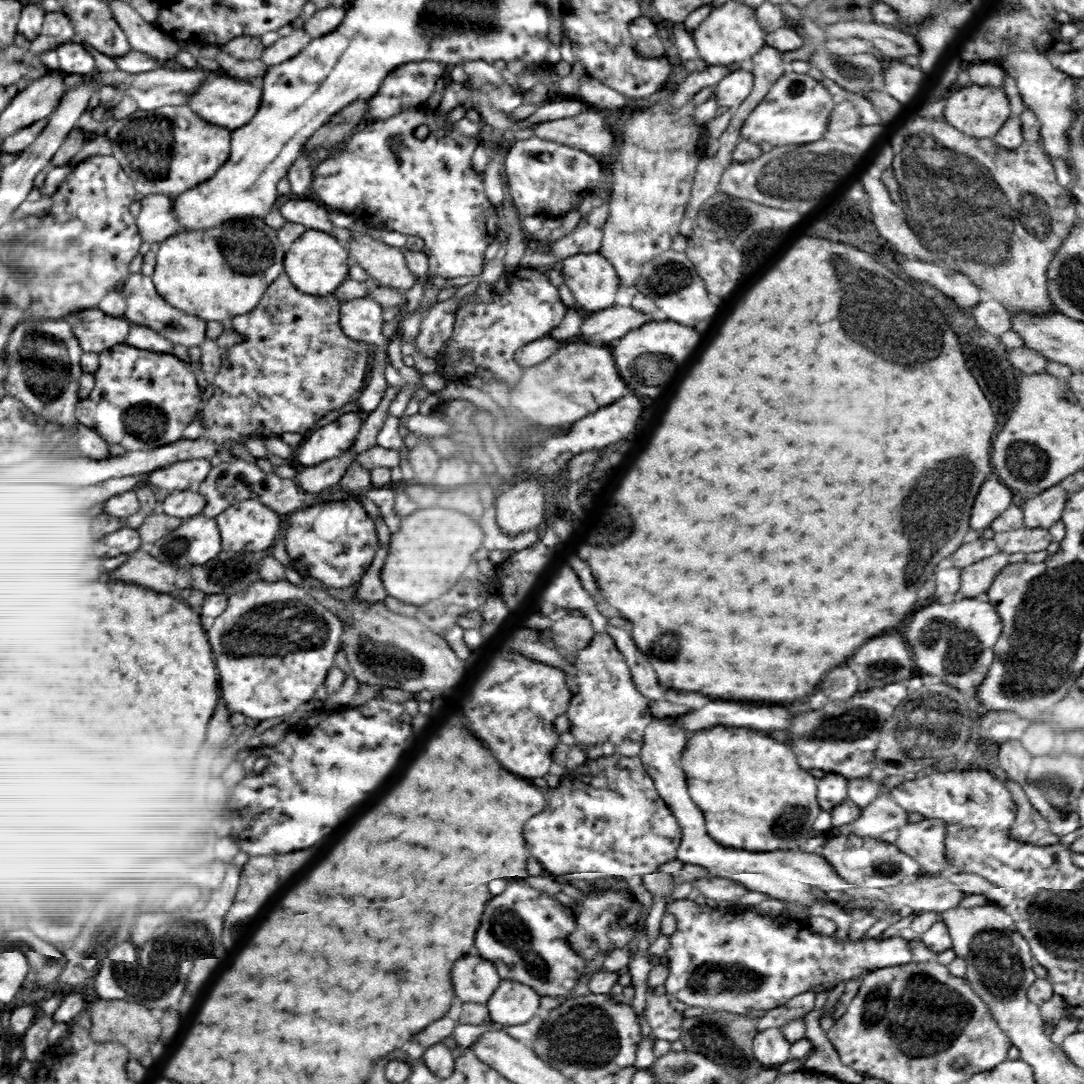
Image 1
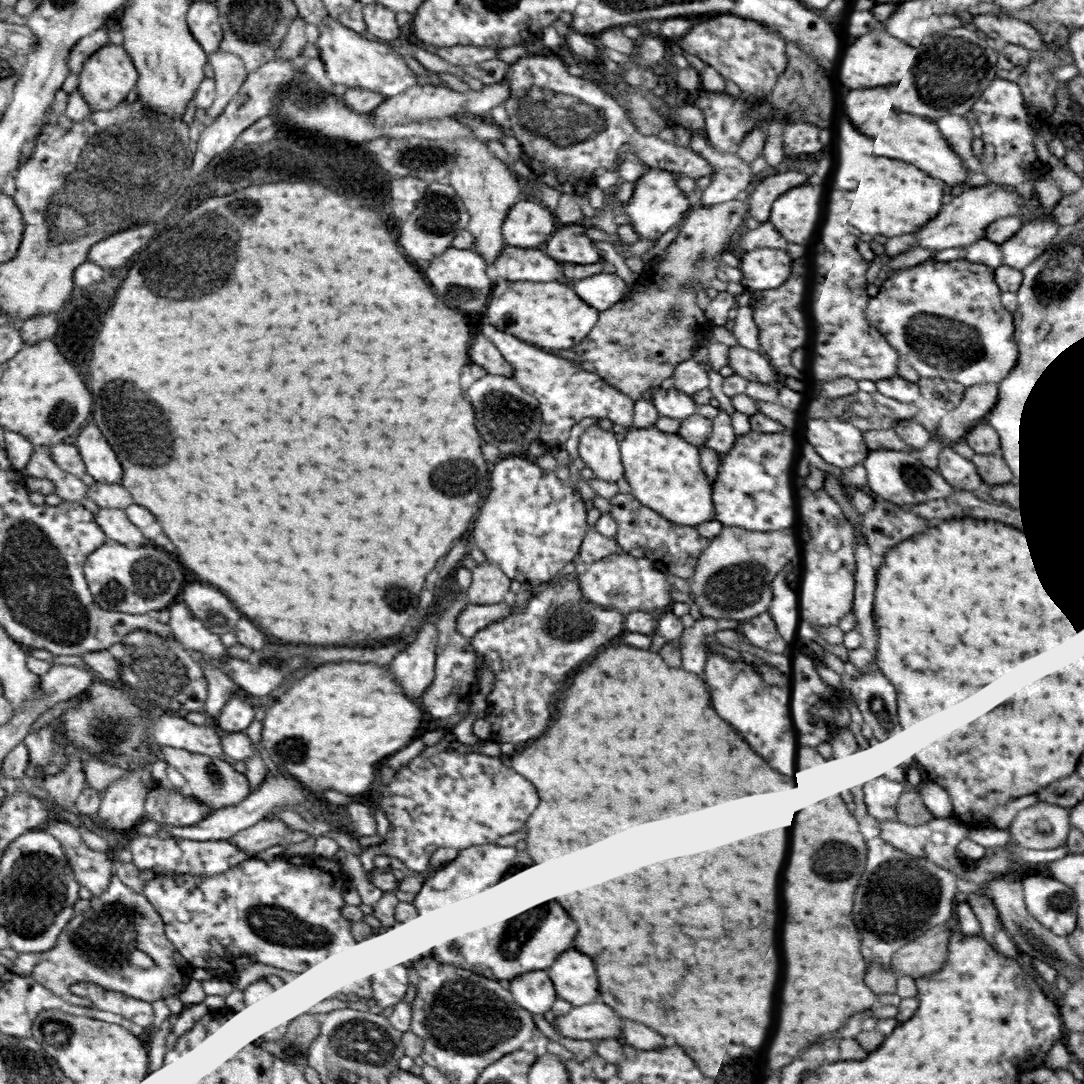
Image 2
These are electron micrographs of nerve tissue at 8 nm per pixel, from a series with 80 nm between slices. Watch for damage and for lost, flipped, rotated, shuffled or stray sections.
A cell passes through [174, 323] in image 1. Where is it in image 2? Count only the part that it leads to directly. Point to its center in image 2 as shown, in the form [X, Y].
[962, 222]

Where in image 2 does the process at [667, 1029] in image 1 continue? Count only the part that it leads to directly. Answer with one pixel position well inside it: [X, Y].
[391, 980]

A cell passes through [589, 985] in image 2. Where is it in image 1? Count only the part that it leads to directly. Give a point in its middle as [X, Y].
[473, 980]

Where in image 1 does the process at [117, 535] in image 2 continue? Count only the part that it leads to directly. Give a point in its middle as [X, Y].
[973, 580]

